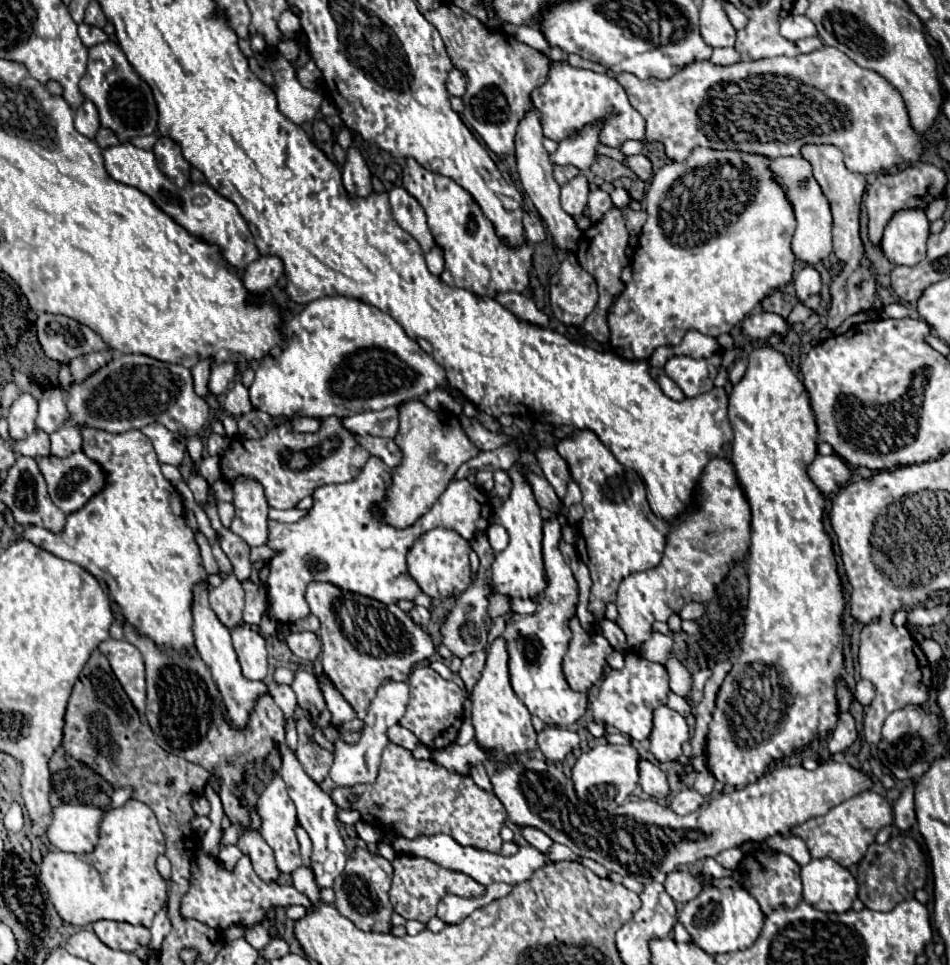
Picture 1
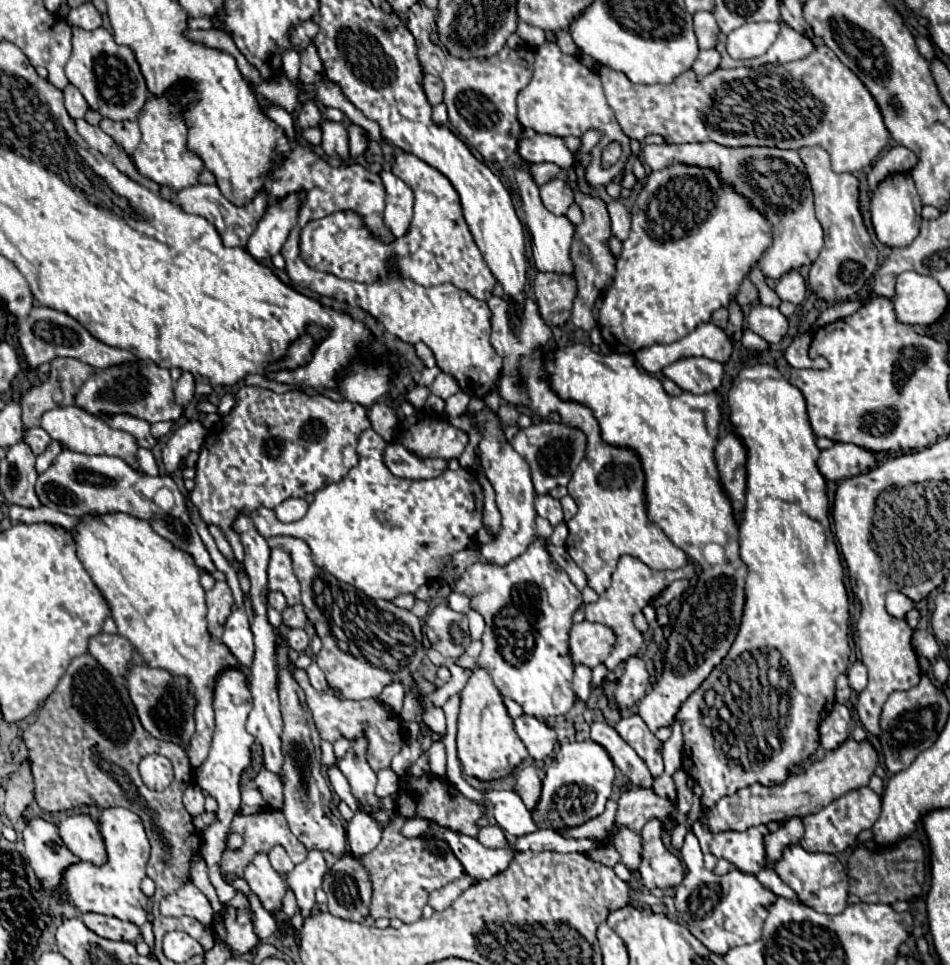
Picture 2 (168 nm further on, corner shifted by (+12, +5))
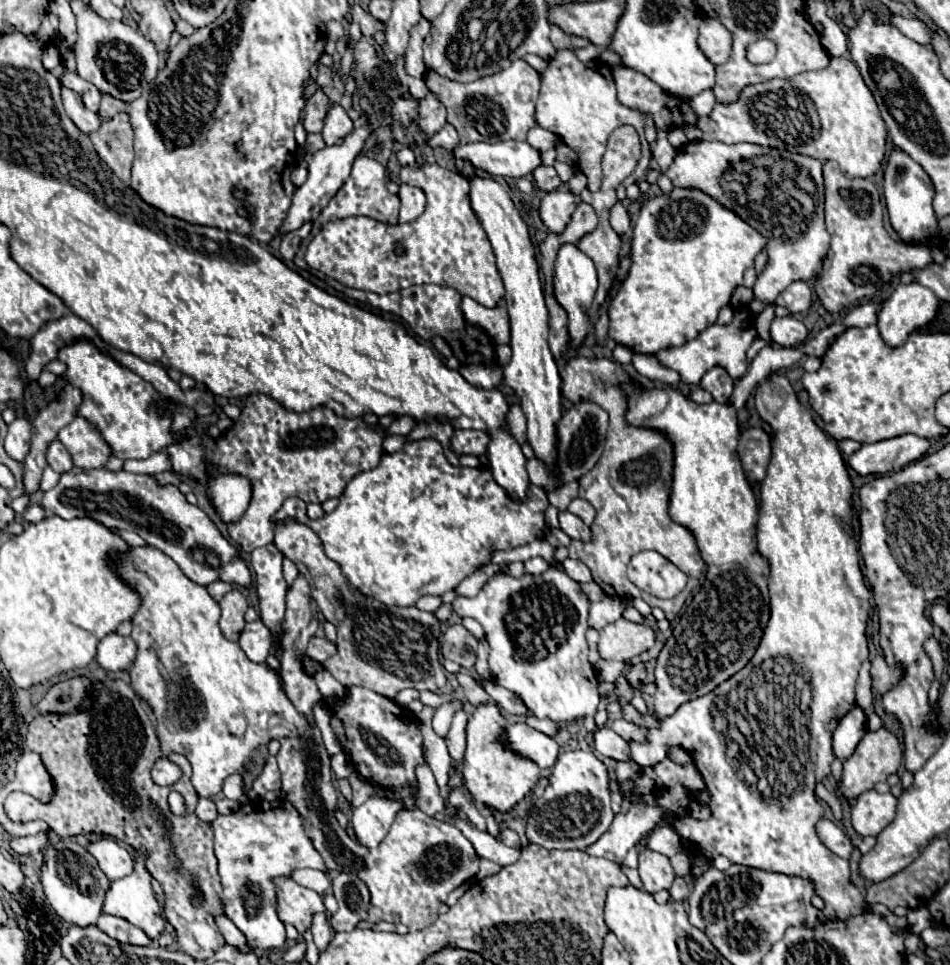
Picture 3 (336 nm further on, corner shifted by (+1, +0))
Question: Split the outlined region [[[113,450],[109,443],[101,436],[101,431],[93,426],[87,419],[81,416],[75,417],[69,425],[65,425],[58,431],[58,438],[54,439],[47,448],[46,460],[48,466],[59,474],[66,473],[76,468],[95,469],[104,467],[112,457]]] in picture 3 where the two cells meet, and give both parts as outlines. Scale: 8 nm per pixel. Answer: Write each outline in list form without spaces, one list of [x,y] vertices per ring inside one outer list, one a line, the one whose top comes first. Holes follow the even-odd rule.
[[[81,416],[58,431],[58,439],[65,445],[73,464],[80,469],[104,467],[113,450],[101,436],[101,431]]]
[[[58,438],[54,439],[50,443],[49,448],[47,448],[46,460],[48,466],[59,474],[71,471],[75,467],[73,464],[73,458],[71,458],[65,445],[63,445]]]

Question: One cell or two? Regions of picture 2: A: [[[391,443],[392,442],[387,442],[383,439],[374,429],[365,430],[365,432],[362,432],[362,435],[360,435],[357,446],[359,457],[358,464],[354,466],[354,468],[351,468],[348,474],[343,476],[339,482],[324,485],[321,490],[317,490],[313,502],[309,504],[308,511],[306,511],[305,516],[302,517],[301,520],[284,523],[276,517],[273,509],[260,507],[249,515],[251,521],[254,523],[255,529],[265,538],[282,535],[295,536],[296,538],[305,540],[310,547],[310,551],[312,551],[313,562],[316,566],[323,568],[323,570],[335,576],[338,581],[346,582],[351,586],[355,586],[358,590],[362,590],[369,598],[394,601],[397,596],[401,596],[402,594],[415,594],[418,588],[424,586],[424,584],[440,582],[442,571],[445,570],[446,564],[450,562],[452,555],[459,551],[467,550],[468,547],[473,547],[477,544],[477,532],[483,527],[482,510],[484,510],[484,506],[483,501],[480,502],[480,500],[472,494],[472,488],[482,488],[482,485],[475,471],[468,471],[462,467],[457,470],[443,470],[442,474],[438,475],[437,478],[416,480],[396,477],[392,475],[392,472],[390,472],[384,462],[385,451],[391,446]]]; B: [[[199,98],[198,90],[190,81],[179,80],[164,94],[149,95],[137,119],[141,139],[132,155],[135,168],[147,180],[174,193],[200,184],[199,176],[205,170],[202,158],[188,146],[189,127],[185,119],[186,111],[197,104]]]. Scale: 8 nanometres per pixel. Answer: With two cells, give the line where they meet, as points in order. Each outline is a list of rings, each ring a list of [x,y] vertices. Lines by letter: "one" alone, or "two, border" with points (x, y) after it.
A: one
B: one

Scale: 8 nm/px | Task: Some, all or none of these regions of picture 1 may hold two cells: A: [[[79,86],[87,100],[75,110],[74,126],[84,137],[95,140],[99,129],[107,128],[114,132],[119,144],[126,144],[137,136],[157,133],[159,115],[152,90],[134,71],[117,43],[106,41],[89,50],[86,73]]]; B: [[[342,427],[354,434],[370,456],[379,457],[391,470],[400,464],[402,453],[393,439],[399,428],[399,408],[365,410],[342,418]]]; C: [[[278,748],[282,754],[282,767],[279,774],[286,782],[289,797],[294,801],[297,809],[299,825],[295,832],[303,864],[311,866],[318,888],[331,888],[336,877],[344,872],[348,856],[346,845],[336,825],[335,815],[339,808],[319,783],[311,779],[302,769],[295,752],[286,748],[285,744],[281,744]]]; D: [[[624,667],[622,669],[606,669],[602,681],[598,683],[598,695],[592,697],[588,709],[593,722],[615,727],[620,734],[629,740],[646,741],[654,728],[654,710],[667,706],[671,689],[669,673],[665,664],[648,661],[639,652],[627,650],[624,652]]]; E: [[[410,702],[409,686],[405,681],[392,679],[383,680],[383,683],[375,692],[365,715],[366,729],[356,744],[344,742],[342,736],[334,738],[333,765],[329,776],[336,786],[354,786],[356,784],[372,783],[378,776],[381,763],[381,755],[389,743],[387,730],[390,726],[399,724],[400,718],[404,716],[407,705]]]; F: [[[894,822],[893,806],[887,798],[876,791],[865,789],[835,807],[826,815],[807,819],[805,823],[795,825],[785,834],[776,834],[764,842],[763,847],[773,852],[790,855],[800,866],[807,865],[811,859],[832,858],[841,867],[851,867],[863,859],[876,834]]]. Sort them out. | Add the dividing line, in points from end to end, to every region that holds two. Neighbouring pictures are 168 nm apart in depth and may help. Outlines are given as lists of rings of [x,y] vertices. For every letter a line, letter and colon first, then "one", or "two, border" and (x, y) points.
A: two, border (86, 100), (89, 100), (94, 105), (101, 127)
B: two, border (354, 434), (371, 434), (392, 438)
C: two, border (299, 823), (311, 841), (311, 865)
D: one
E: one
F: two, border (784, 835), (797, 836), (806, 845), (811, 858)

